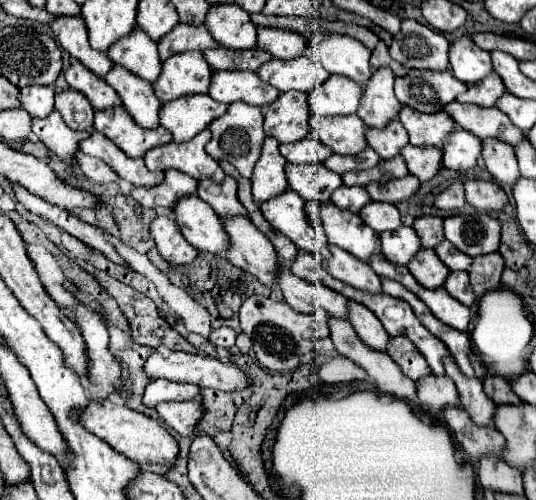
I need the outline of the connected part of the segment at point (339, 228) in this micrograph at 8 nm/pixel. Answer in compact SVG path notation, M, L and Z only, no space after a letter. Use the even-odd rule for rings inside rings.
M306 202L306 214L312 224L320 224L328 236L328 242L348 250L356 258L368 262L378 252L374 230L362 222L362 218L350 210L338 210L332 202Z

